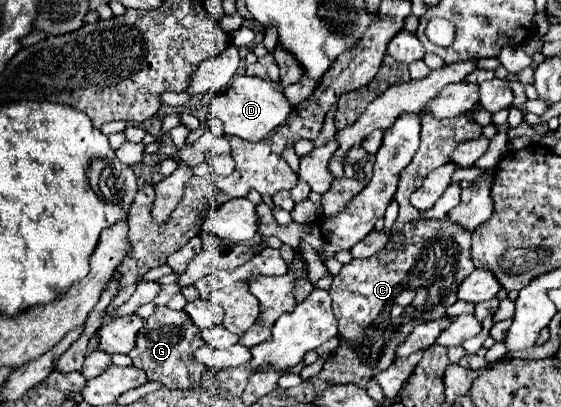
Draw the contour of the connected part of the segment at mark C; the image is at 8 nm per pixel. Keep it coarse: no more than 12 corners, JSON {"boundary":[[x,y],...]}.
{"boundary":[[413,220],[343,264],[323,390],[363,386],[475,270],[471,232]]}

